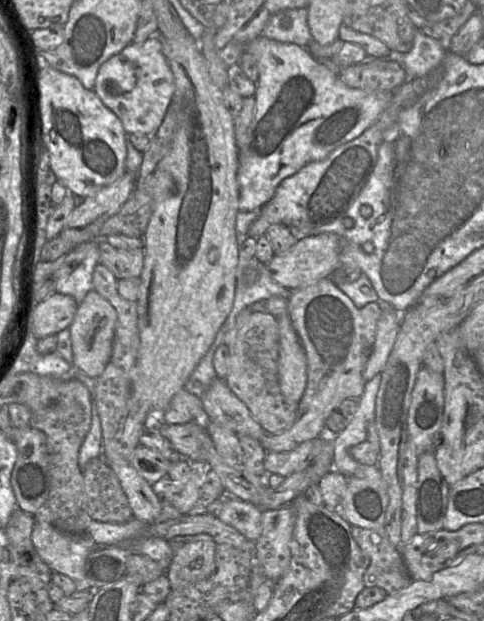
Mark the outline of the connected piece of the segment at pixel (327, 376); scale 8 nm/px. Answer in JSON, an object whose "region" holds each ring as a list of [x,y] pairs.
{"region":[[[323,278],[315,284],[292,291],[288,297],[288,316],[304,349],[307,360],[307,383],[304,394],[297,404],[293,424],[278,434],[266,434],[261,441],[268,452],[289,452],[313,438],[318,438],[325,430],[325,422],[332,410],[345,399],[358,400],[364,393],[363,371],[375,342],[377,323],[382,309],[379,302],[357,307],[330,278]]]}

